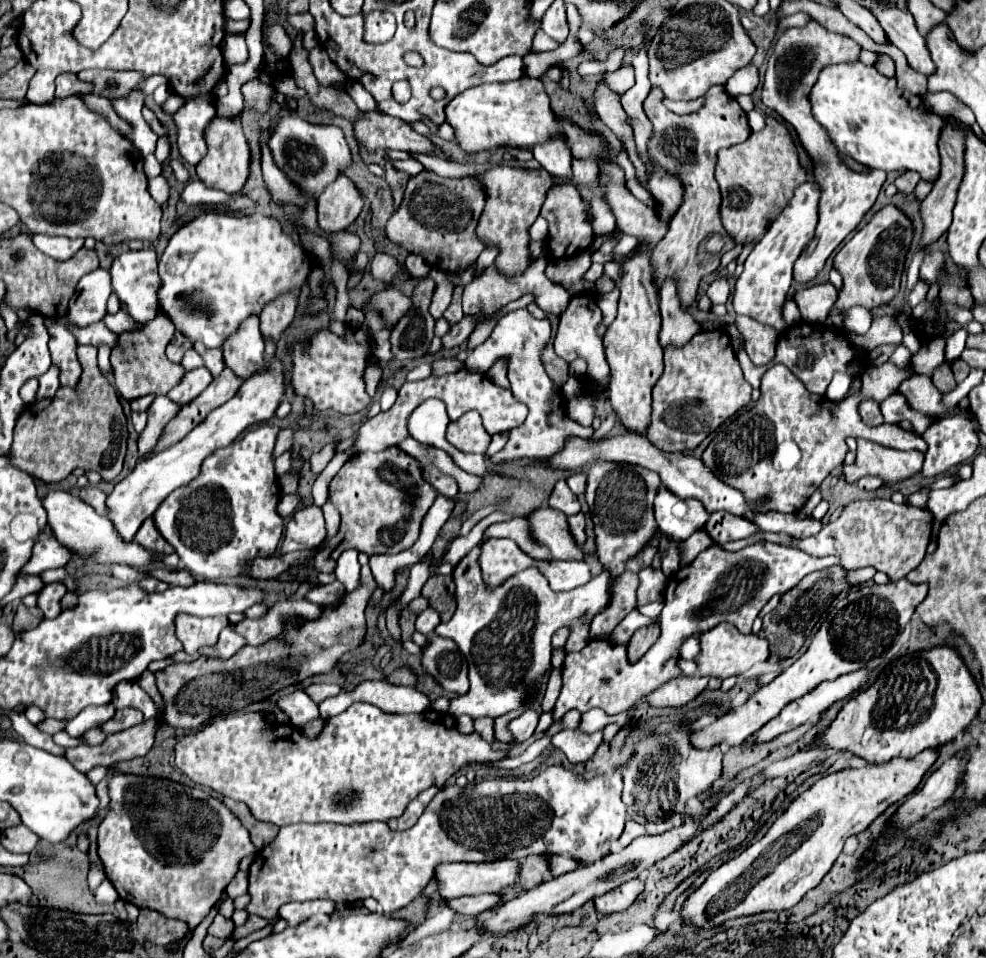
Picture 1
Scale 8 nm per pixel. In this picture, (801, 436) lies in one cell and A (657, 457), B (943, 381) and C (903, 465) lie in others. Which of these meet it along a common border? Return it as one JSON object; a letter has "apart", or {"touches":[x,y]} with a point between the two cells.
{"A":{"touches":[725,483]},"B":{"touches":[935,369]},"C":{"touches":[888,446]}}

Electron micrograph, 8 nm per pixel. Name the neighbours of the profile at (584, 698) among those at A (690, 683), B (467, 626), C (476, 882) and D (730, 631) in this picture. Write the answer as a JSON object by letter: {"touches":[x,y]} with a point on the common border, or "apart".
{"A":{"touches":[661,684]},"B":{"touches":[581,649]},"C":"apart","D":{"touches":[728,623]}}

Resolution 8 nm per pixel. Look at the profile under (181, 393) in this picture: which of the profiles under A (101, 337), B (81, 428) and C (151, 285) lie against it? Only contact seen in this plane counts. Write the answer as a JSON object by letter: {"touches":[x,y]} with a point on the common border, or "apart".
{"A":"apart","B":"apart","C":"apart"}

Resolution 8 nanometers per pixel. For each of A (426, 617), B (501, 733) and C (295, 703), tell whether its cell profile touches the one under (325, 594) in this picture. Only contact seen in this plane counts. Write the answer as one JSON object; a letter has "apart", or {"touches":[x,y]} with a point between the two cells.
{"A":"apart","B":"apart","C":"apart"}

